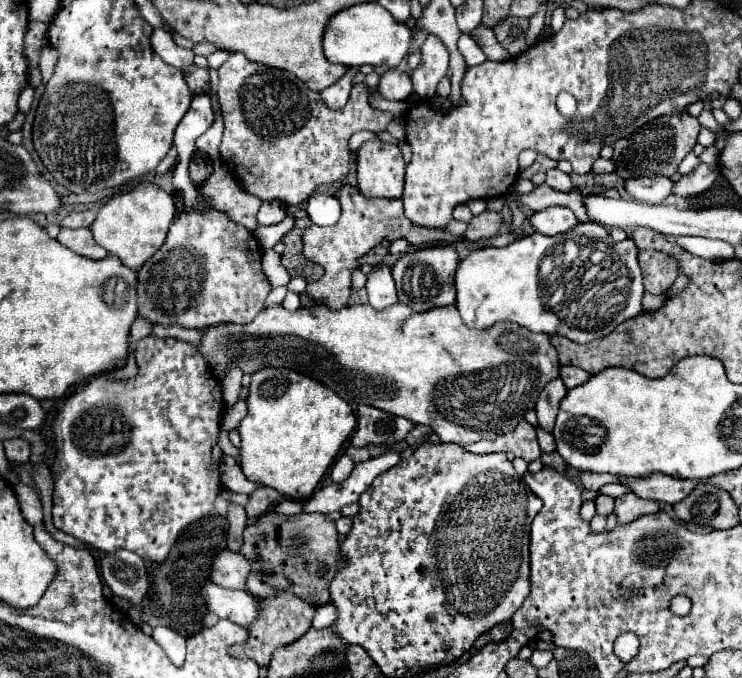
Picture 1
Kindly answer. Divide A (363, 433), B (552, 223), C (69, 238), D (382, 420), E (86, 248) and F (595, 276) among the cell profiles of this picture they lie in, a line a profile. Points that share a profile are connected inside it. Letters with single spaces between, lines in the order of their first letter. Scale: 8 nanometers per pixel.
A D
B
C E
F

